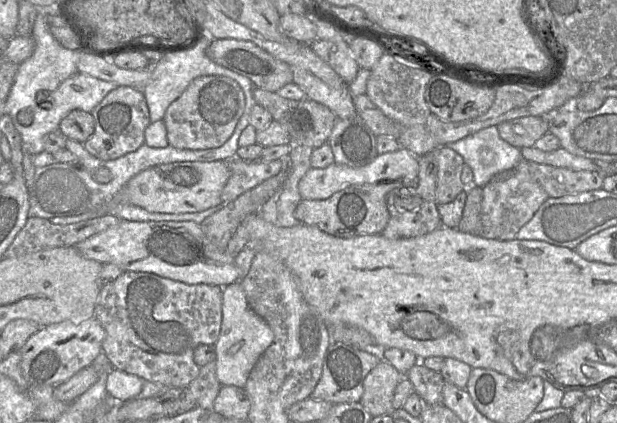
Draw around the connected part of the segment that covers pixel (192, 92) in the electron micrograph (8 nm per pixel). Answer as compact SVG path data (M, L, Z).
M218 75L199 76L166 110L163 120L168 143L175 148L188 150L221 147L233 134L244 108L245 95L236 81Z

